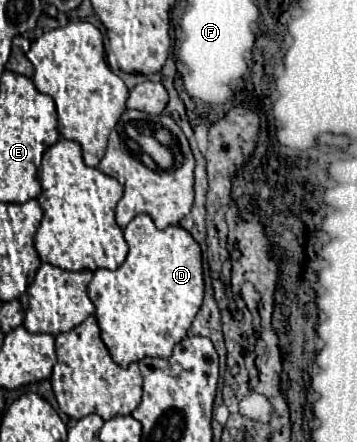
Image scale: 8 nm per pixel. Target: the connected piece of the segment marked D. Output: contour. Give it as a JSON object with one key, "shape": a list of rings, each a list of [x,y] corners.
{"shape":[[[138,214],[124,228],[124,238],[128,242],[128,256],[124,264],[116,270],[94,272],[94,278],[88,286],[90,300],[96,306],[96,318],[102,330],[102,340],[116,364],[126,368],[132,362],[138,362],[146,356],[168,358],[172,348],[188,334],[192,320],[204,298],[204,278],[202,278],[202,250],[198,242],[182,226],[172,224],[164,230],[158,230],[148,214]]]}

